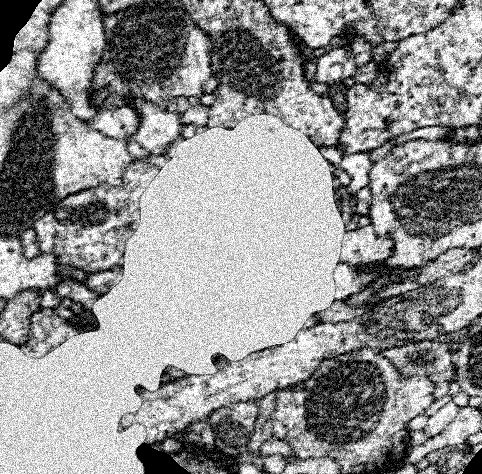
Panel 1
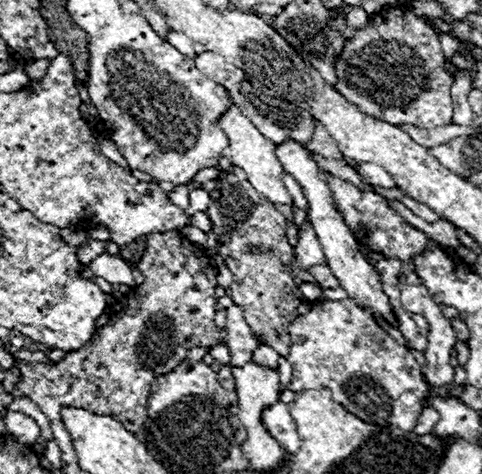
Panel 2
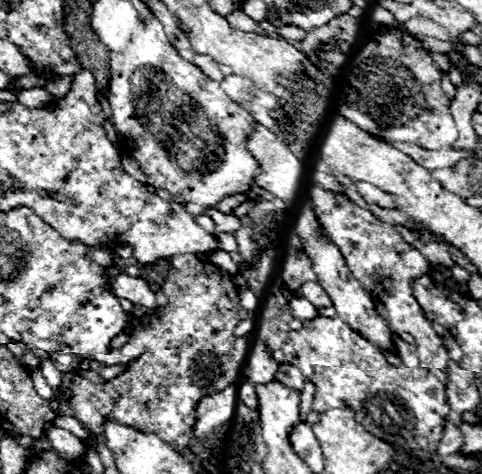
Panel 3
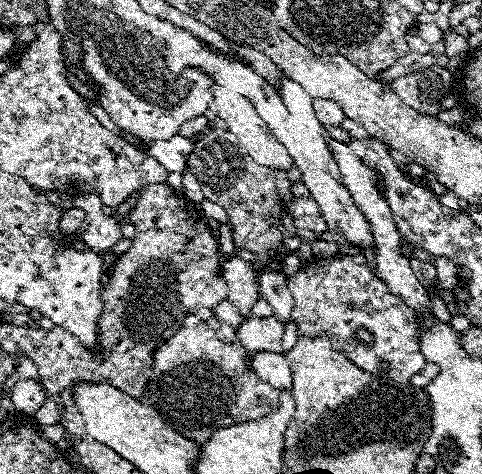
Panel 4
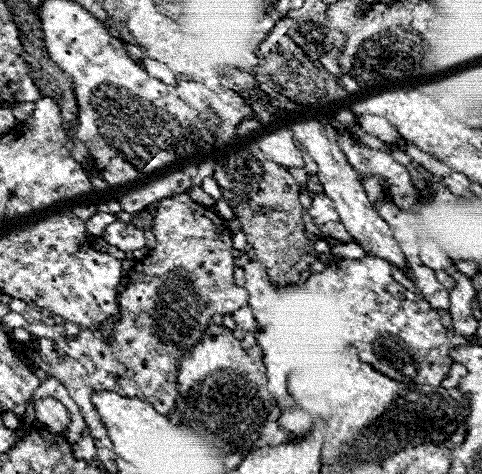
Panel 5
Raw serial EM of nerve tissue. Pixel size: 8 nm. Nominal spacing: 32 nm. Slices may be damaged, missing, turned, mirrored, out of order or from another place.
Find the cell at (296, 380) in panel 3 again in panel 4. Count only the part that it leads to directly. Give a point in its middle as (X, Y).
(261, 310)

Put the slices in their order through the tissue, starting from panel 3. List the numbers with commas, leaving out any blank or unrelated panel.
3, 2, 5, 1, 4

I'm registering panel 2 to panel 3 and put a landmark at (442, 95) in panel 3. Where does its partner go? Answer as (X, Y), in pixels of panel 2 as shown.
(441, 74)

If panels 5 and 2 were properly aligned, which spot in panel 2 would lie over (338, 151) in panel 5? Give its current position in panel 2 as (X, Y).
(330, 194)

